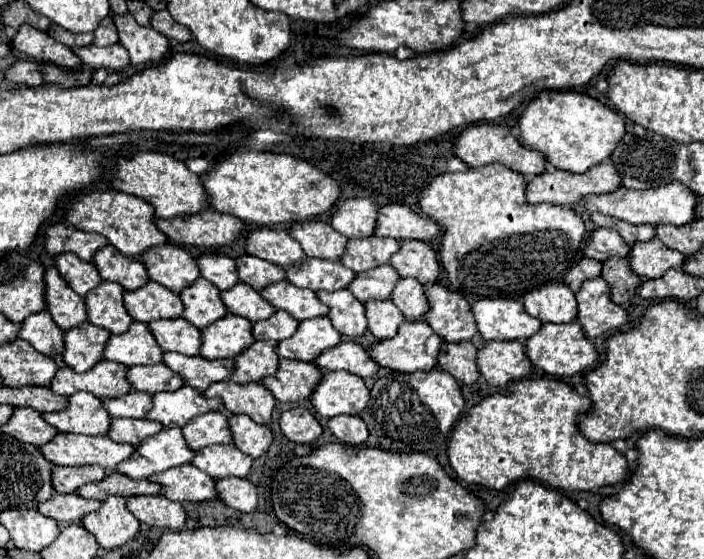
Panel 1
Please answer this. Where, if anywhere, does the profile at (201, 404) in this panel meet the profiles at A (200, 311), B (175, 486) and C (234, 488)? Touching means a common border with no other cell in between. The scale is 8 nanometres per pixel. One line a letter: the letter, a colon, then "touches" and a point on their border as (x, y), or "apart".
A: apart
B: apart
C: apart

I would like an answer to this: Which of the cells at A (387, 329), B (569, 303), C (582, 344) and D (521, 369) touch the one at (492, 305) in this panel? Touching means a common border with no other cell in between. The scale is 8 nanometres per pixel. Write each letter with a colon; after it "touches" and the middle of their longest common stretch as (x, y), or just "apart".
A: apart
B: touches (530, 313)
C: touches (535, 333)
D: touches (505, 340)

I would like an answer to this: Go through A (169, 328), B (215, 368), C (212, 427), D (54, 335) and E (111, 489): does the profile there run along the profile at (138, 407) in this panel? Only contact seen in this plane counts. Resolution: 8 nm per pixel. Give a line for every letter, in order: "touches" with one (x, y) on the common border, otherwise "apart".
A: apart
B: apart
C: apart
D: apart
E: apart

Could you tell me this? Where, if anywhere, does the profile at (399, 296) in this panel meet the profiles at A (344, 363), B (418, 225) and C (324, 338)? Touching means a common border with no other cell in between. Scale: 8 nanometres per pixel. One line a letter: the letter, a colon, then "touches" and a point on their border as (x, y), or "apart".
A: apart
B: apart
C: apart

